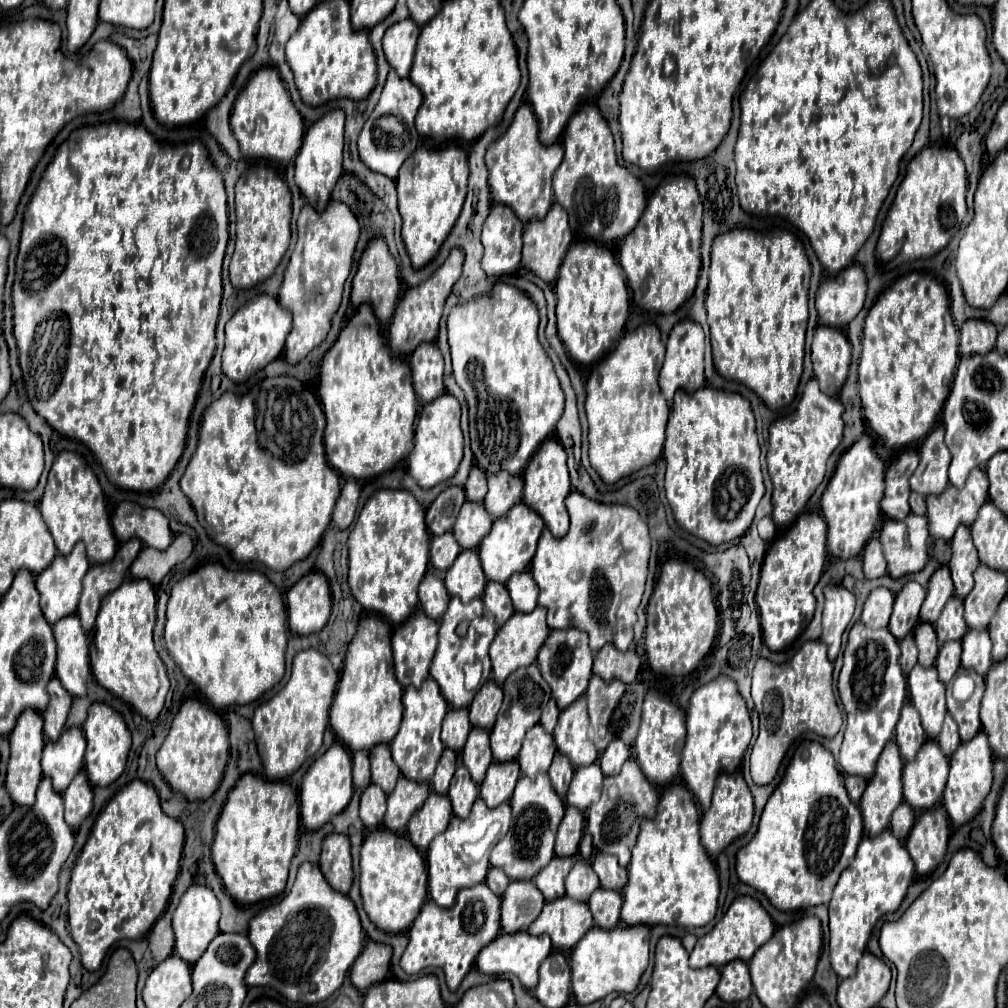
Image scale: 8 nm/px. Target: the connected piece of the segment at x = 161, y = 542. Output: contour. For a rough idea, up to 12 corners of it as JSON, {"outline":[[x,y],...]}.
{"outline":[[122,502],[112,514],[120,542],[138,536],[164,550],[174,534],[156,508]]}

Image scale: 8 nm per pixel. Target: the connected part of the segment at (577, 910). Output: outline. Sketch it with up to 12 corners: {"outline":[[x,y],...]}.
{"outline":[[546,902],[528,928],[568,952],[592,928],[588,904]]}

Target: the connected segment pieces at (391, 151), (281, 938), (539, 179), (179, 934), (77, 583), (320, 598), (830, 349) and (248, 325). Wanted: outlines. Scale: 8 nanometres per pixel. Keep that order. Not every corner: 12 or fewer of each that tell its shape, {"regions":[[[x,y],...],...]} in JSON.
{"regions":[[[390,70],[358,138],[370,170],[396,180],[420,144],[420,90]],[[304,862],[250,920],[248,986],[322,1002],[364,946],[352,900]],[[522,104],[488,146],[492,202],[522,222],[554,202],[564,148],[540,144]],[[190,886],[172,916],[174,952],[194,964],[220,934],[220,904]],[[84,544],[36,576],[48,624],[76,612],[90,568]],[[312,570],[286,594],[288,626],[312,634],[326,626],[328,578]],[[818,326],[812,340],[814,376],[838,396],[850,366],[842,330]],[[258,294],[226,324],[234,382],[276,360],[292,312]]]}

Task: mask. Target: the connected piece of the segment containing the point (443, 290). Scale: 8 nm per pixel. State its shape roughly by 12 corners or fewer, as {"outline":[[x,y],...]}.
{"outline":[[452,248],[428,280],[398,300],[388,340],[408,356],[436,340],[464,252]]}

